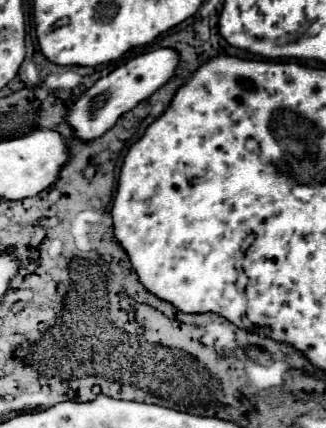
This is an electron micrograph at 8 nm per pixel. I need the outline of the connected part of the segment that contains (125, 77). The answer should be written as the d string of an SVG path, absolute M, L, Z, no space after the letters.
M153 49L149 53L143 53L139 57L129 59L127 63L123 63L121 67L111 71L107 77L101 77L91 89L87 89L75 101L73 109L67 115L67 123L73 129L73 137L83 141L83 143L91 143L91 141L99 139L101 135L105 135L117 123L117 119L123 113L131 111L137 103L145 101L161 85L165 85L167 79L173 75L177 63L179 63L177 51L173 51L173 49Z

